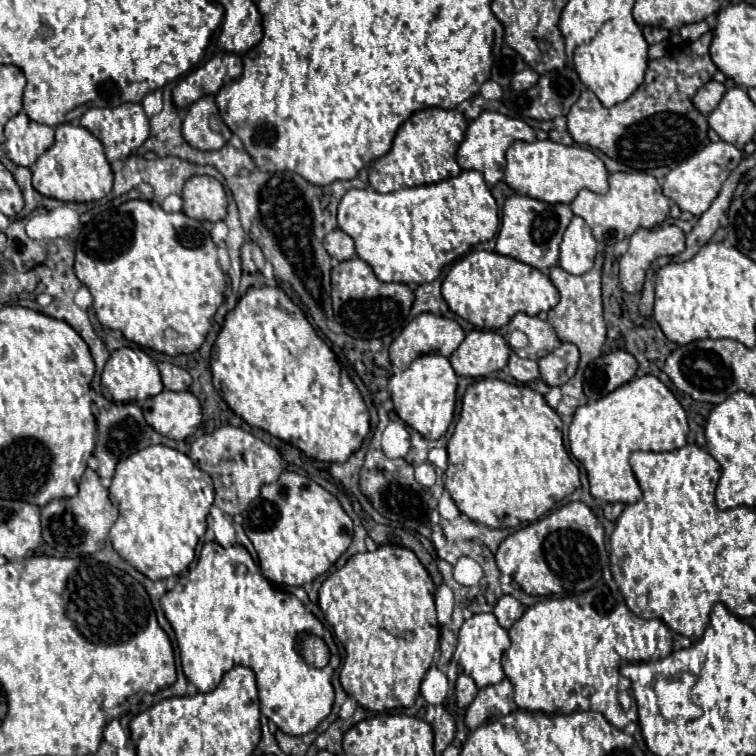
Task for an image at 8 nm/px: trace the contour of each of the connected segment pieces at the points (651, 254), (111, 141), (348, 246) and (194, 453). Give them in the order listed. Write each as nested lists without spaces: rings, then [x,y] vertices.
[[[674,224],[654,228],[638,228],[630,236],[628,252],[620,258],[620,286],[628,294],[638,294],[644,274],[660,256],[676,256],[684,252],[684,232]]]
[[[120,104],[116,108],[88,108],[84,112],[84,116],[80,118],[80,124],[86,130],[90,130],[104,144],[106,158],[110,162],[126,158],[130,152],[134,152],[136,148],[140,148],[146,142],[148,132],[150,132],[148,116],[140,108],[140,104]]]
[[[340,228],[332,230],[332,232],[324,238],[324,248],[326,248],[328,254],[330,254],[334,260],[338,260],[338,262],[350,260],[350,258],[356,256],[354,240],[352,240],[346,232],[342,232]]]
[[[222,426],[212,434],[204,434],[192,442],[190,458],[194,464],[210,474],[214,482],[214,506],[224,514],[240,514],[260,494],[262,484],[276,482],[282,472],[282,458],[276,448],[264,444],[260,438],[236,426]]]

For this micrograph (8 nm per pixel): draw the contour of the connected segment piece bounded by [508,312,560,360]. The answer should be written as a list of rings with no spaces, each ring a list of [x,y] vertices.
[[[520,312],[512,318],[512,322],[508,324],[508,330],[520,330],[528,336],[528,346],[524,350],[516,350],[520,358],[538,360],[540,356],[546,356],[548,352],[560,346],[560,340],[554,328],[546,320],[540,320],[538,316],[528,316]]]

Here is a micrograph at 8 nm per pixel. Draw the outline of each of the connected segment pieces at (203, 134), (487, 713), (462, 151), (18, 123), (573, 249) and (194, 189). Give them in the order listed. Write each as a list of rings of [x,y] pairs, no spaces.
[[[206,94],[200,100],[196,100],[182,122],[184,138],[200,150],[216,150],[226,144],[226,138],[220,132],[214,132],[210,128],[210,116],[218,114],[218,106],[214,102],[214,94]]]
[[[504,678],[498,684],[484,686],[484,688],[478,690],[474,702],[466,710],[464,722],[472,730],[472,728],[478,728],[488,718],[506,716],[512,710],[516,710],[516,704],[514,704],[514,688],[512,688],[510,680]]]
[[[482,112],[476,120],[472,120],[468,124],[468,130],[464,134],[464,140],[456,152],[456,162],[460,164],[462,170],[478,170],[482,172],[485,182],[489,187],[496,185],[502,181],[504,176],[504,168],[506,168],[506,150],[512,142],[516,140],[524,140],[524,142],[534,142],[536,136],[534,136],[534,130],[524,122],[524,120],[518,120],[518,118],[510,118],[510,116],[504,116],[500,112]]]
[[[18,112],[4,126],[4,150],[6,156],[18,166],[32,166],[38,156],[54,144],[54,128],[30,120],[24,112]]]
[[[574,216],[560,244],[560,266],[570,274],[586,274],[594,264],[596,248],[598,244],[588,224]]]
[[[192,176],[184,184],[182,192],[184,214],[194,220],[218,222],[226,216],[226,192],[224,186],[212,176]]]

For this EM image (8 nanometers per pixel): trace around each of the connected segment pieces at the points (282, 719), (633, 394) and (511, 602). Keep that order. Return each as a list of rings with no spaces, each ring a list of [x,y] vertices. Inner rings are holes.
[[[218,542],[204,544],[198,556],[198,564],[181,575],[174,590],[162,596],[162,610],[176,632],[183,673],[200,692],[210,692],[220,684],[222,676],[232,666],[242,664],[252,668],[256,674],[260,712],[266,718],[270,718],[284,734],[290,736],[308,734],[330,714],[334,704],[334,688],[330,680],[341,664],[340,656],[336,648],[330,646],[328,664],[316,668],[304,658],[302,640],[308,640],[312,634],[316,638],[322,638],[328,646],[328,640],[334,638],[322,626],[322,622],[304,608],[304,604],[294,594],[278,590],[260,574],[258,566],[254,564],[250,552],[244,546],[234,544],[232,548],[223,548]]]
[[[632,378],[604,398],[584,404],[576,410],[570,424],[568,440],[570,452],[584,464],[590,480],[590,494],[604,502],[632,504],[642,498],[642,490],[630,468],[630,454],[634,450],[668,452],[682,448],[688,436],[686,412],[674,394],[656,378]]]
[[[504,594],[494,608],[494,616],[498,618],[502,628],[510,628],[522,616],[522,612],[524,612],[524,606],[514,596],[508,596],[508,594]]]

